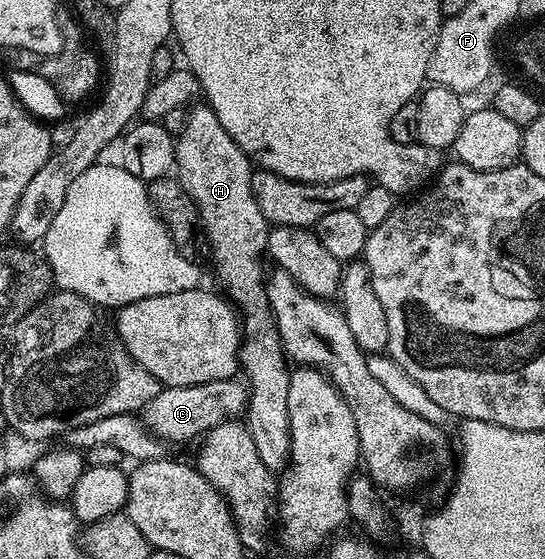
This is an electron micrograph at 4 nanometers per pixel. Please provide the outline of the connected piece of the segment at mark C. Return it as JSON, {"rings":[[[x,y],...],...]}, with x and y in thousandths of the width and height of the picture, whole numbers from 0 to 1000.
{"rings":[[[439,676],[376,683],[369,691],[294,692],[288,712],[281,712],[281,719],[259,733],[259,750],[281,778],[308,796],[336,794],[341,787],[363,789],[415,751],[444,746],[453,733],[455,707],[455,689]]]}

